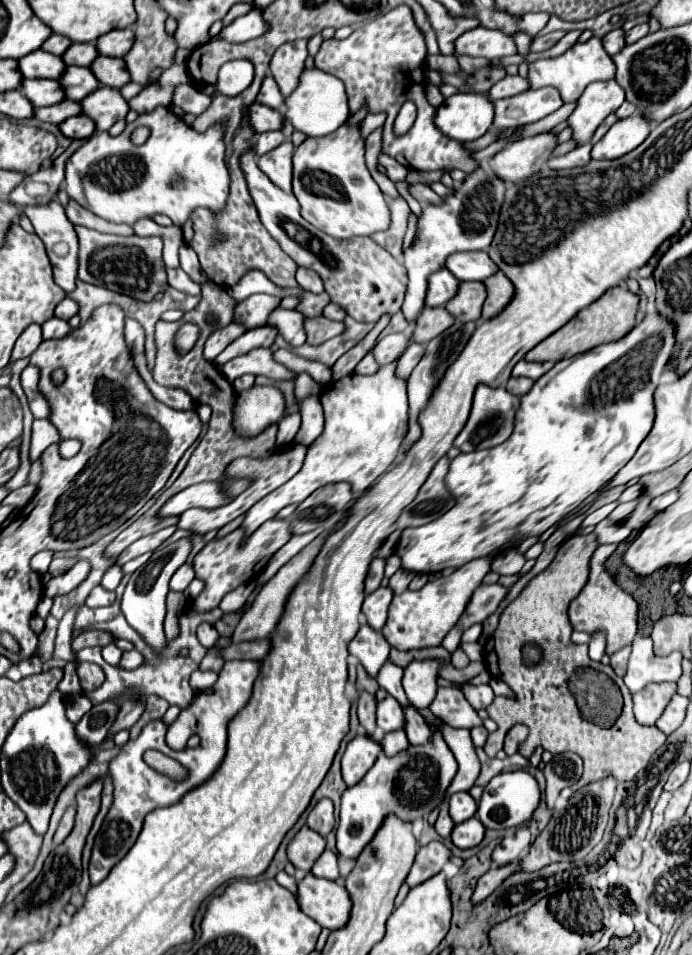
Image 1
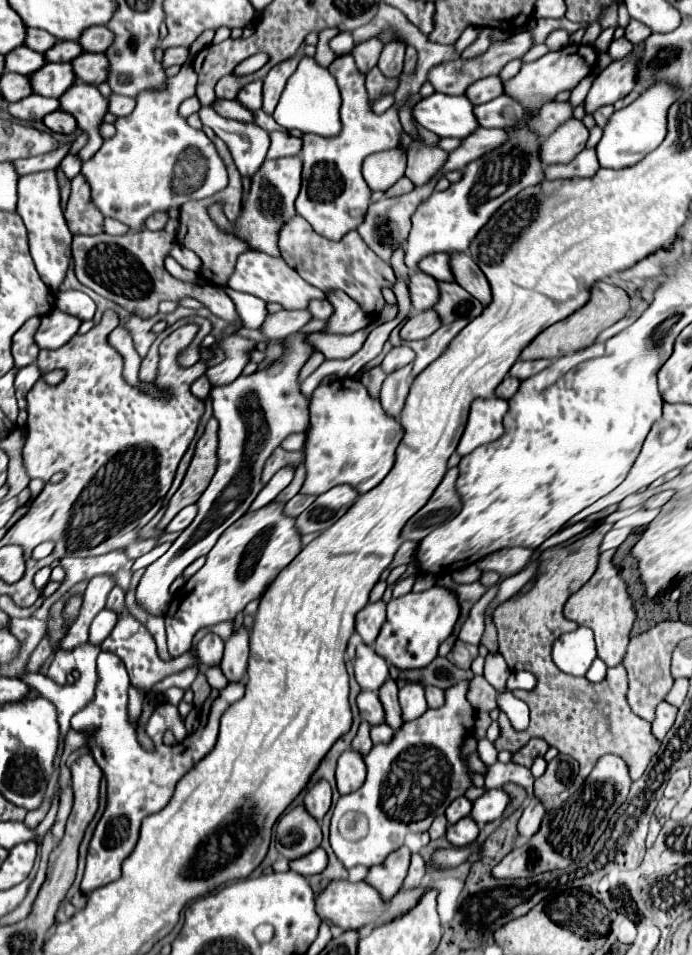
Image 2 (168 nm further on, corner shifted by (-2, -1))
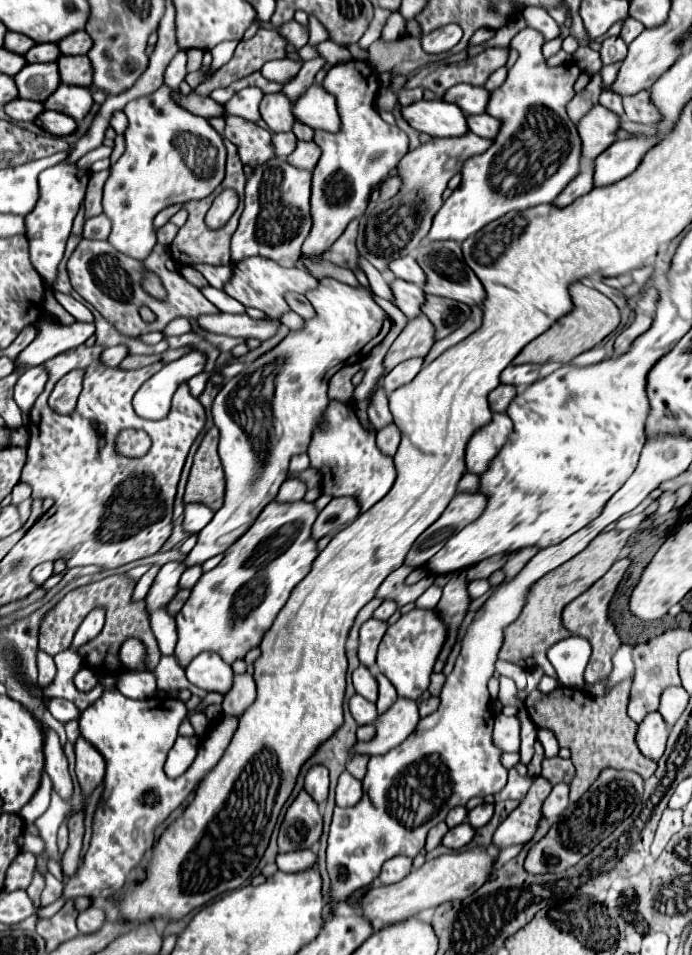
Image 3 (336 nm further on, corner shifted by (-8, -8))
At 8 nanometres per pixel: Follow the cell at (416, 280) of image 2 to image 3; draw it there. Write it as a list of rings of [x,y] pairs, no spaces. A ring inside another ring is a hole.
[[[395,279],[391,283],[391,289],[395,293],[395,305],[409,317],[421,315],[421,303],[425,303],[425,291],[421,291],[415,283],[405,283],[403,279]]]

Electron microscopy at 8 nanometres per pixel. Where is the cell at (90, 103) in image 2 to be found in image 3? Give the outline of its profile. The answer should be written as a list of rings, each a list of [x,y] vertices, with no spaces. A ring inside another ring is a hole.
[[[61,83],[61,87],[45,101],[45,109],[65,113],[73,117],[75,121],[81,121],[93,107],[93,97],[87,87],[67,87]]]

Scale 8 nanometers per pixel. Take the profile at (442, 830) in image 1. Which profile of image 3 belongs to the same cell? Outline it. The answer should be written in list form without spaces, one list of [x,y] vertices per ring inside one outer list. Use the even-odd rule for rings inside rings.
[[[439,823],[437,827],[433,827],[433,829],[429,831],[429,835],[427,835],[427,845],[425,845],[425,849],[427,849],[427,851],[433,851],[437,845],[441,845],[441,839],[445,837],[447,831],[449,831],[447,823]]]

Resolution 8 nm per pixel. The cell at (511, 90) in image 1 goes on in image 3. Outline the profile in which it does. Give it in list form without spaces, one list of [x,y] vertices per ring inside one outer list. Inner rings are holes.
[[[455,85],[451,87],[443,101],[455,103],[457,107],[461,107],[467,115],[479,115],[487,109],[489,103],[489,91],[485,87],[473,87],[473,85]]]

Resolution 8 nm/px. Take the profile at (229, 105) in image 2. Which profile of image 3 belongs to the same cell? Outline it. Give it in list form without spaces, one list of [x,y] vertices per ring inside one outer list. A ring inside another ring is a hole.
[[[175,91],[175,99],[181,107],[191,111],[193,115],[199,115],[199,117],[205,117],[205,119],[225,117],[225,107],[217,105],[211,97],[201,97],[201,95],[195,95],[195,93],[191,93],[189,97],[181,97],[179,91]]]

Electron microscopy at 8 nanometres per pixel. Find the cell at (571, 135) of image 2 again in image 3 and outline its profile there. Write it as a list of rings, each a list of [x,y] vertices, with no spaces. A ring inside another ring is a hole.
[[[593,107],[579,123],[577,131],[581,135],[581,157],[583,161],[593,161],[601,155],[613,141],[619,127],[619,117],[605,107]]]

